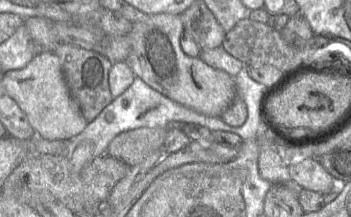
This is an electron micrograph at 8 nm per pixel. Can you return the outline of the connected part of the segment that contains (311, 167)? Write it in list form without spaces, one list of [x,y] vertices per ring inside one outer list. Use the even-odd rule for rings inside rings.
[[[307,158],[288,166],[291,180],[303,189],[323,195],[330,193],[334,187],[334,178],[322,166],[318,159]]]

